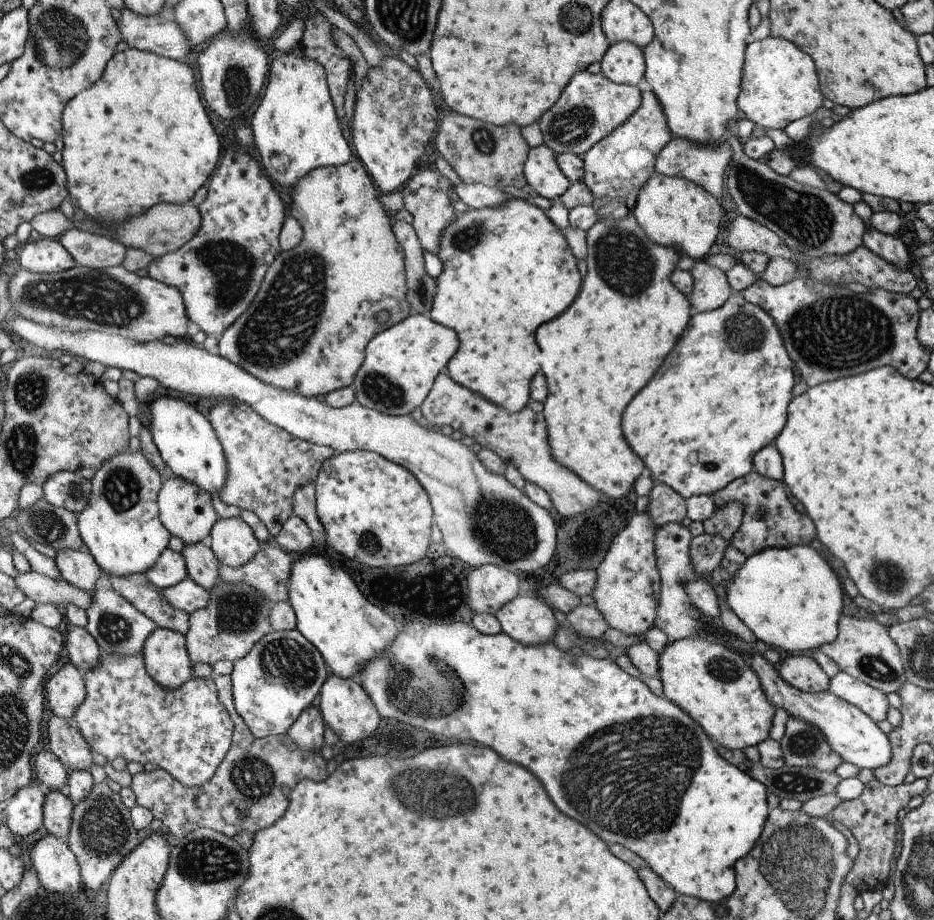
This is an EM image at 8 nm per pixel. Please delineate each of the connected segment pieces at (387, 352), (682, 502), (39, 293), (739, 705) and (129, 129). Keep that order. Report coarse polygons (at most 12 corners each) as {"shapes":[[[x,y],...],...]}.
{"shapes":[[[412,313],[369,342],[356,401],[410,413],[456,354],[454,329]],[[655,483],[645,512],[656,527],[682,524],[687,500]],[[122,265],[21,268],[10,313],[139,343],[188,339],[181,290]],[[684,637],[659,654],[663,695],[708,738],[757,746],[776,712],[745,658]],[[129,47],[65,106],[69,200],[181,205],[222,148],[184,62]]]}

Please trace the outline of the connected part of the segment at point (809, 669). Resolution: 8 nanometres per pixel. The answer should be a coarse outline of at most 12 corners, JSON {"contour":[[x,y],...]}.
{"contour":[[810,656],[777,664],[780,676],[805,693],[829,690],[829,676]]}

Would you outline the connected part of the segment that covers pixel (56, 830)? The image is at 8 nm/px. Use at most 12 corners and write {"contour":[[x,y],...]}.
{"contour":[[65,790],[45,791],[44,827],[67,840],[75,804]]}

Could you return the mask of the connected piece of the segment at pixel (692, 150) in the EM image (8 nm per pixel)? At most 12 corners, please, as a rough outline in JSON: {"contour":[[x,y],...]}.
{"contour":[[673,137],[655,170],[720,200],[733,146]]}

